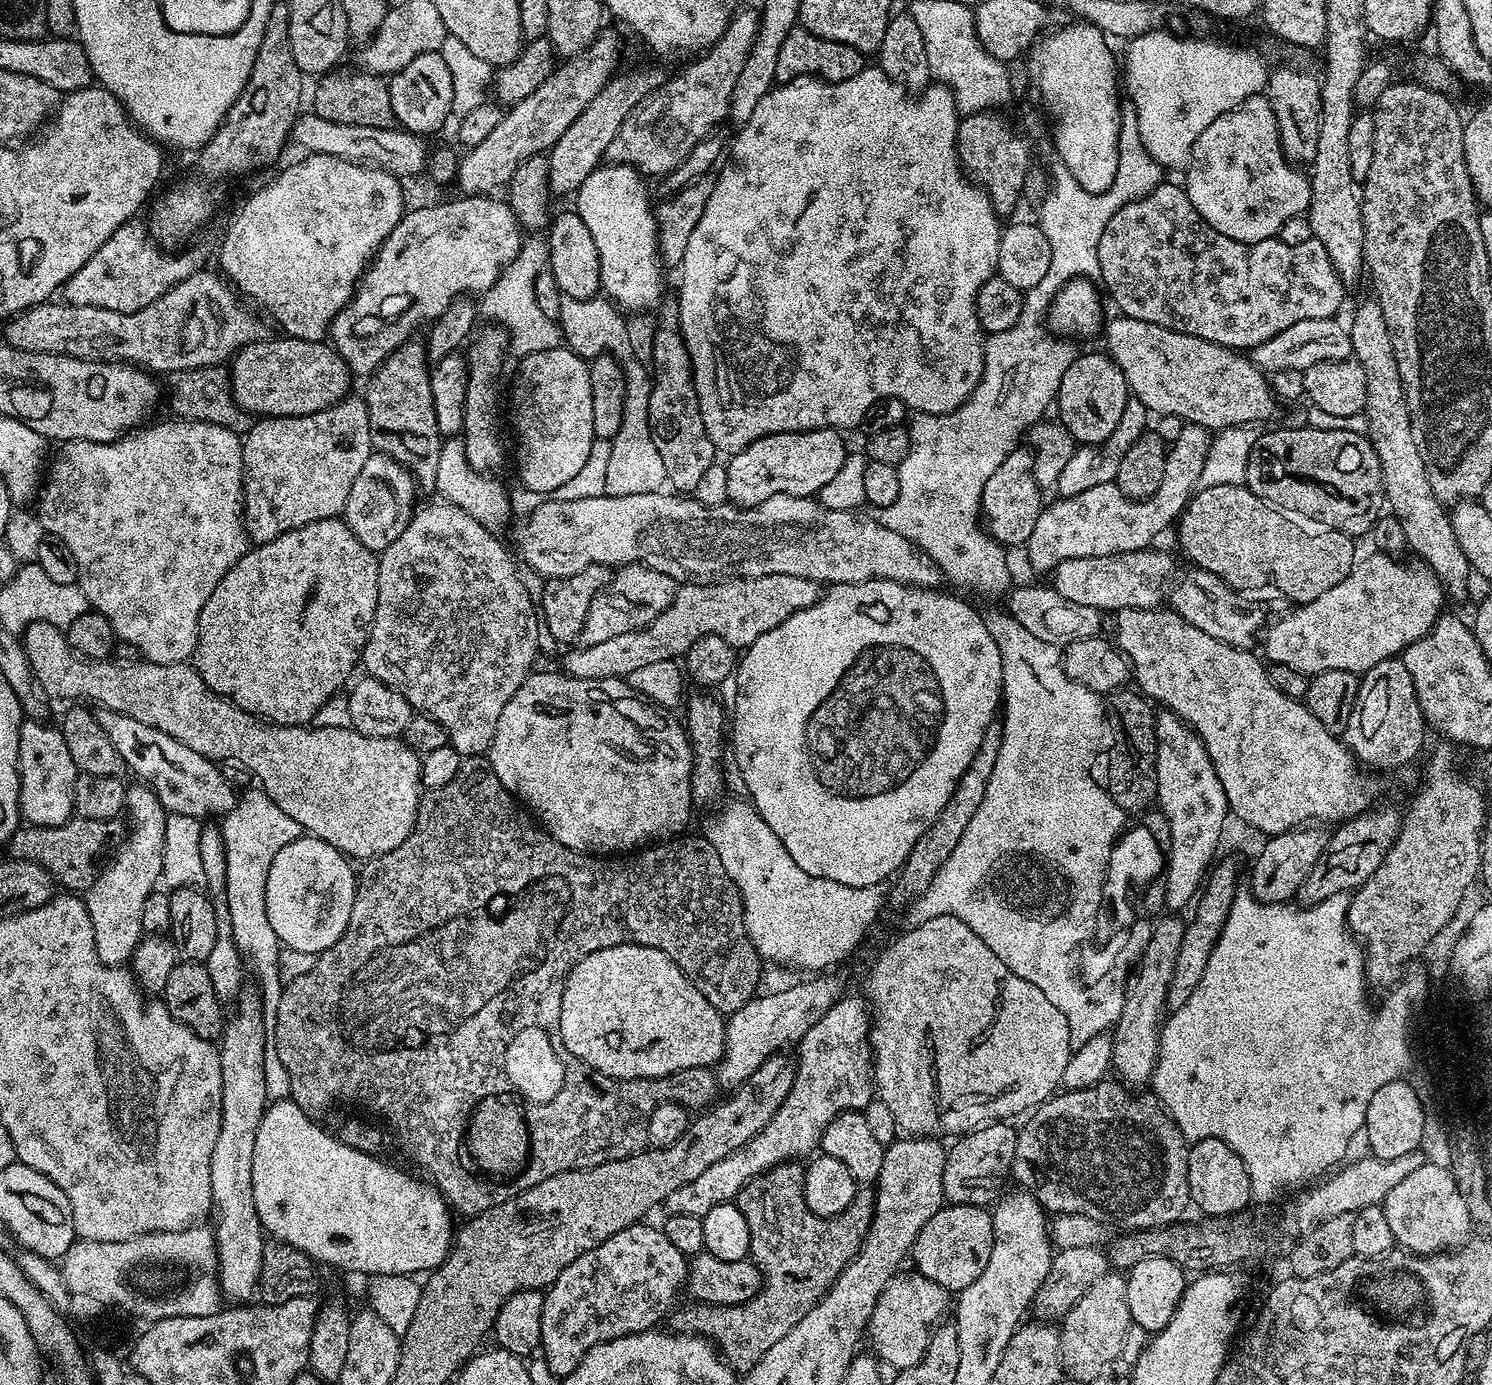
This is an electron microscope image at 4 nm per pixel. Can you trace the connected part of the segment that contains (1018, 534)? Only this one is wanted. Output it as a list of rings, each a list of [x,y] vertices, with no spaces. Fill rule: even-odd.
[[[1017,446],[1012,453],[990,474],[986,486],[982,490],[980,511],[986,521],[986,531],[992,539],[1001,546],[1008,544],[1027,545],[1030,533],[1034,530],[1034,522],[1038,522],[1038,514],[1042,507],[1042,489],[1040,483],[1034,478],[1032,470],[1034,460],[1032,450],[1027,446]]]

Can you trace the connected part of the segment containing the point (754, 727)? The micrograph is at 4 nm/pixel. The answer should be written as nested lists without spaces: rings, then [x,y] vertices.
[[[893,580],[834,584],[821,595],[817,604],[790,614],[786,622],[774,626],[774,630],[766,630],[762,638],[754,638],[752,645],[743,649],[739,657],[734,673],[736,701],[732,704],[732,712],[730,708],[730,748],[732,744],[732,752],[736,755],[734,763],[746,782],[747,799],[806,874],[830,878],[830,882],[842,882],[842,886],[855,888],[874,888],[883,885],[887,876],[895,877],[910,850],[914,850],[914,842],[926,834],[930,822],[934,822],[942,806],[950,802],[958,778],[962,778],[966,766],[970,766],[970,758],[978,754],[978,746],[982,746],[986,726],[997,719],[1004,691],[998,646],[994,646],[994,638],[990,638],[985,617],[979,616],[966,601],[944,591],[910,588]]]

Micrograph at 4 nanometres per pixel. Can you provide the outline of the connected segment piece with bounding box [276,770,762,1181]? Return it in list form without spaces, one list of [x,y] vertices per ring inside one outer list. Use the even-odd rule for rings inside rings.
[[[491,770],[472,772],[469,776],[461,774],[446,786],[425,791],[420,797],[420,808],[416,812],[410,838],[406,838],[398,850],[376,856],[361,867],[364,869],[359,869],[354,910],[350,910],[350,922],[342,938],[338,938],[334,946],[319,953],[305,972],[298,973],[292,981],[289,979],[283,985],[281,1002],[278,1003],[276,1040],[278,1055],[289,1074],[290,1098],[313,1118],[320,1118],[327,1108],[335,1104],[361,1104],[377,1112],[390,1127],[396,1128],[401,1146],[426,1171],[432,1172],[431,1179],[444,1180],[448,1176],[444,1160],[445,1164],[451,1161],[455,1153],[470,1100],[486,1098],[486,1094],[503,1093],[498,1090],[502,1082],[500,1066],[502,1060],[508,1058],[508,1052],[502,1048],[508,1044],[512,1026],[518,1026],[523,1019],[527,1019],[528,1023],[560,1020],[564,980],[568,977],[568,971],[586,954],[619,944],[650,946],[667,954],[688,975],[689,982],[708,997],[712,1004],[729,1004],[732,1010],[746,1006],[746,1002],[750,1002],[759,989],[756,987],[760,984],[762,957],[746,934],[740,890],[734,886],[730,874],[726,874],[726,866],[722,866],[718,850],[714,850],[708,839],[703,835],[688,835],[680,834],[665,839],[627,858],[601,858],[596,854],[575,852],[558,843],[527,811],[522,810],[513,793],[504,789],[502,782],[498,782]]]

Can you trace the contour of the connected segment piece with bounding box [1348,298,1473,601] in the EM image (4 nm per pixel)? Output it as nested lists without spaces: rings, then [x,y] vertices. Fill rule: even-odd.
[[[1369,298],[1357,306],[1348,333],[1352,356],[1362,366],[1362,374],[1366,374],[1366,406],[1362,416],[1368,419],[1366,435],[1382,466],[1387,507],[1392,507],[1391,515],[1402,530],[1405,545],[1413,548],[1425,566],[1440,577],[1447,599],[1460,600],[1468,592],[1468,576],[1473,575],[1472,567],[1466,554],[1462,554],[1462,546],[1458,546],[1458,538],[1454,538],[1449,509],[1434,494],[1426,466],[1422,466],[1422,457],[1418,454],[1418,445],[1414,443],[1414,434],[1410,430],[1410,410],[1406,406],[1398,362],[1394,358],[1394,342],[1390,342],[1390,330],[1379,300]]]

